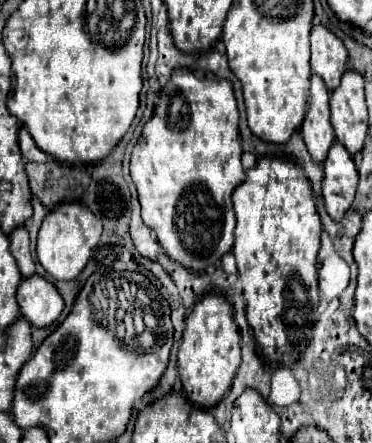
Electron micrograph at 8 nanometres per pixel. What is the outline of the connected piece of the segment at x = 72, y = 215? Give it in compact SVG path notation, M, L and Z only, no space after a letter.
M80 202L58 204L42 220L36 244L38 260L46 268L46 272L50 272L56 280L74 280L86 266L92 248L100 240L100 234L102 234L102 222L92 214L90 208L86 208Z

